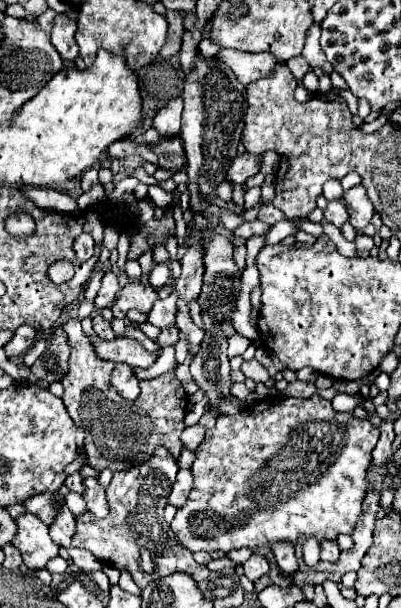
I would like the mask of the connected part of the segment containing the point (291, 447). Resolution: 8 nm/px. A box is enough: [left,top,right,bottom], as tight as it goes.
[170,395,380,591]

